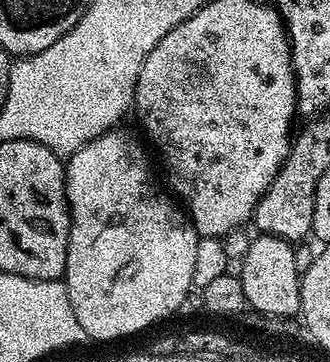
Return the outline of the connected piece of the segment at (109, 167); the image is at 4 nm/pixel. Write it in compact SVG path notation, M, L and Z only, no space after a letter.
M114 128L83 144L83 148L68 155L65 162L69 243L63 281L75 312L78 331L97 342L125 338L163 321L184 304L189 290L194 289L195 248L199 235L182 207L153 183L144 148L131 135L121 132Z

